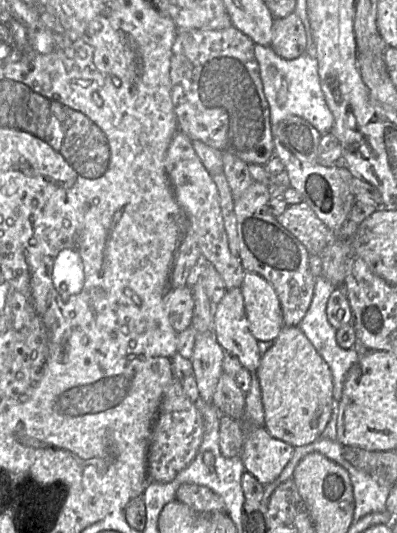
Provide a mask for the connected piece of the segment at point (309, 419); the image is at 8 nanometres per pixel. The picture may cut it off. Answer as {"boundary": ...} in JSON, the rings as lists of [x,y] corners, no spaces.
{"boundary":[[[283,326],[271,346],[260,356],[255,375],[261,390],[264,412],[263,426],[269,434],[293,447],[317,440],[332,417],[335,402],[332,396],[332,375],[327,363],[298,326]]]}

